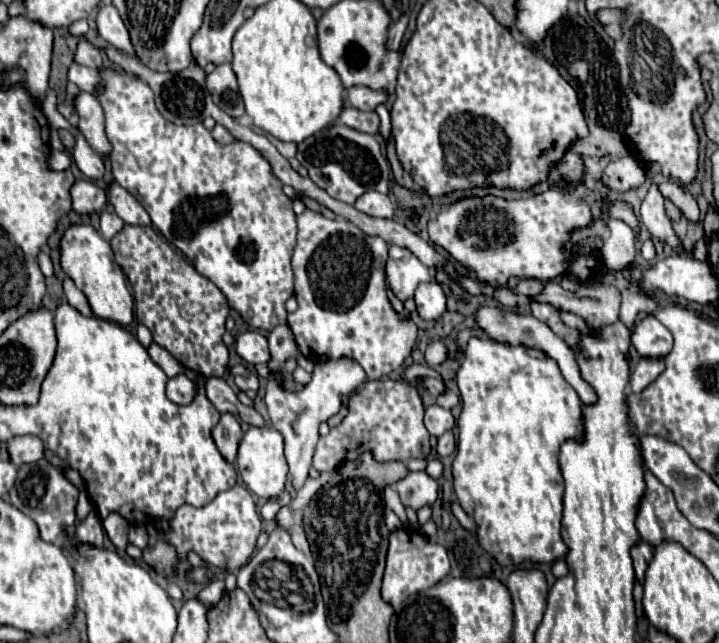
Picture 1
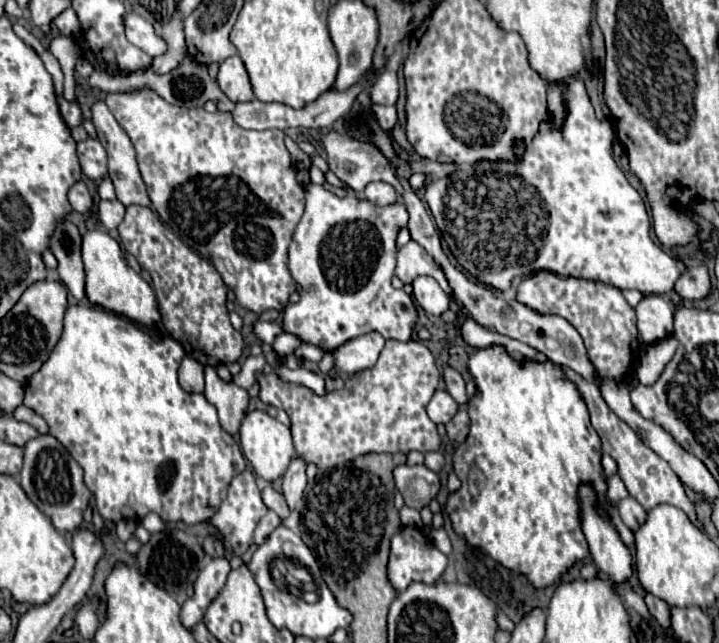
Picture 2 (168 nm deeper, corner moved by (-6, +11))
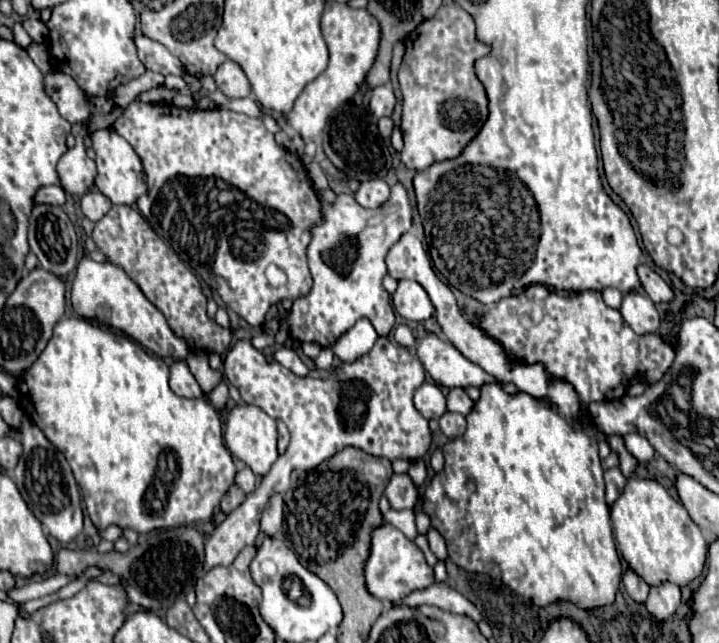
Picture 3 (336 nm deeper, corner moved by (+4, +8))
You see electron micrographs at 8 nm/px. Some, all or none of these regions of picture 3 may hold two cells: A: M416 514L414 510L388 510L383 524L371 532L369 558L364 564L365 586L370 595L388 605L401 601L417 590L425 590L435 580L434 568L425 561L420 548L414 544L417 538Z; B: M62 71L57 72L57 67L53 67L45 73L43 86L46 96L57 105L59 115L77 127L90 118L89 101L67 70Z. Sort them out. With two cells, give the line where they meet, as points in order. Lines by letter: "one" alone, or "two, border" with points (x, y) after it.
A: two, border (384, 521), (392, 524), (412, 541)
B: one

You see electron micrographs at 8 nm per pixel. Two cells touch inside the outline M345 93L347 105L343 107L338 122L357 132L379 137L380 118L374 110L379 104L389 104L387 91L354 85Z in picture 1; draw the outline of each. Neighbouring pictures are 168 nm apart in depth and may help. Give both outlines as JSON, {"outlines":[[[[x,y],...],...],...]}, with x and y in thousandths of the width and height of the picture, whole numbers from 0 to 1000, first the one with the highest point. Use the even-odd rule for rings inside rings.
{"outlines":[[[[492,132],[481,138],[481,160],[497,171],[520,173],[527,162],[541,162],[541,149],[535,138],[519,140],[506,132]]],[[[483,162],[481,166],[477,166],[470,190],[484,196],[484,199],[497,202],[497,205],[506,205],[506,208],[527,213],[529,184],[524,179],[523,173],[505,174]]]]}

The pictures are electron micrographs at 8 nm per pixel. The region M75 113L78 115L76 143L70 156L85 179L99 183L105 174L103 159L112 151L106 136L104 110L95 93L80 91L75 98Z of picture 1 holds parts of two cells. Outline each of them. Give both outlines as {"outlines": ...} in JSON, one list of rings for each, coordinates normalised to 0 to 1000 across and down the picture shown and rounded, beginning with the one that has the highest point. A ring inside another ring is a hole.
{"outlines":[[[[111,142],[104,152],[104,176],[108,179],[107,202],[115,207],[127,232],[140,247],[153,243],[156,224],[147,212],[145,171],[134,146]]],[[[106,204],[106,222],[96,238],[107,261],[118,272],[118,278],[135,285],[143,280],[145,249],[127,232],[127,226],[122,224],[113,204]]]]}

